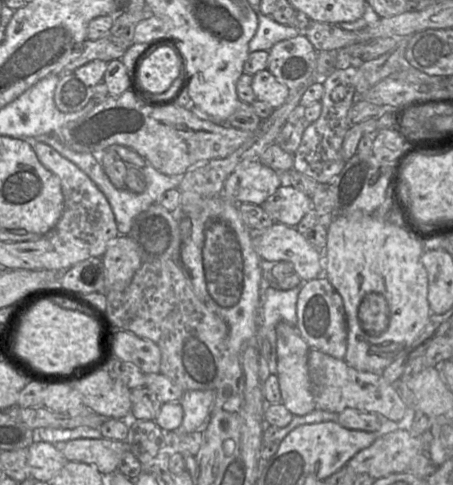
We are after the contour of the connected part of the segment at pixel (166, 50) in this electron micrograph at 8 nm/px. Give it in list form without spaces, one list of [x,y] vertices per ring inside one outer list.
[[[160,47],[139,62],[135,85],[149,94],[161,93],[170,87],[178,74],[179,61],[175,52],[170,47]]]

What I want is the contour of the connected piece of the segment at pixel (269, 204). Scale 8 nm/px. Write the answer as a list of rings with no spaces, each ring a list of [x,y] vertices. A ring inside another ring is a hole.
[[[281,185],[261,207],[275,222],[295,227],[313,208],[313,202],[311,196],[293,186]]]

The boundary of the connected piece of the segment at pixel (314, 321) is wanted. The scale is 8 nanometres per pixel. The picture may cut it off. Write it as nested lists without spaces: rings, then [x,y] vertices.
[[[325,276],[302,283],[297,301],[296,327],[310,349],[316,349],[334,358],[344,360],[348,335],[344,303],[340,294]]]

